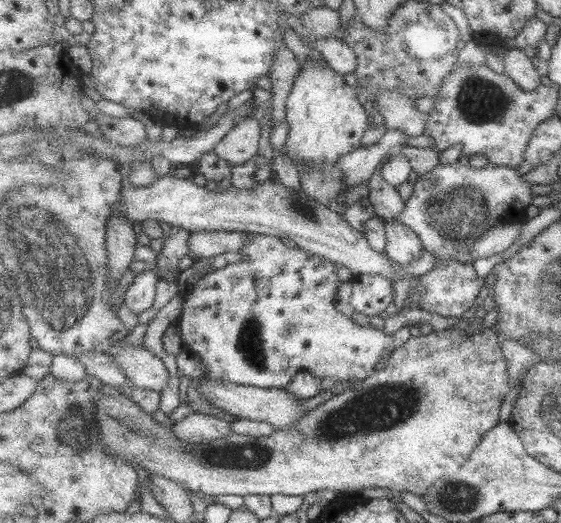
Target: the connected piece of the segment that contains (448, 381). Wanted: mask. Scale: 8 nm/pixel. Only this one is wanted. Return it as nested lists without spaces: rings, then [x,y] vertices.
[[[494,328],[481,329],[471,336],[462,332],[461,330],[443,329],[440,331],[433,331],[428,335],[411,336],[402,347],[396,348],[392,356],[389,357],[388,362],[384,368],[375,371],[370,377],[364,379],[354,388],[349,388],[340,394],[326,400],[316,409],[311,411],[290,430],[275,431],[272,436],[258,436],[256,438],[252,435],[241,435],[232,433],[226,435],[224,438],[218,438],[208,443],[190,443],[176,437],[176,433],[170,429],[170,426],[162,425],[162,423],[152,420],[151,414],[146,413],[132,397],[129,397],[124,392],[120,395],[100,395],[96,406],[96,420],[98,420],[98,430],[100,438],[104,440],[103,446],[105,450],[111,454],[112,457],[119,457],[126,459],[131,466],[140,466],[145,469],[150,477],[152,472],[163,478],[174,480],[181,483],[187,490],[200,495],[222,496],[222,495],[238,495],[245,498],[249,495],[265,495],[275,496],[282,494],[284,496],[304,496],[306,494],[320,493],[322,490],[338,491],[340,494],[347,493],[347,490],[359,489],[362,491],[366,488],[381,488],[391,489],[392,492],[399,491],[401,494],[410,492],[416,496],[424,497],[428,490],[438,482],[448,481],[456,477],[460,472],[462,466],[471,458],[475,449],[483,441],[486,433],[496,428],[502,420],[500,420],[500,406],[504,405],[506,394],[510,390],[511,385],[511,367],[508,366],[508,360],[503,352],[500,337],[498,338]]]

